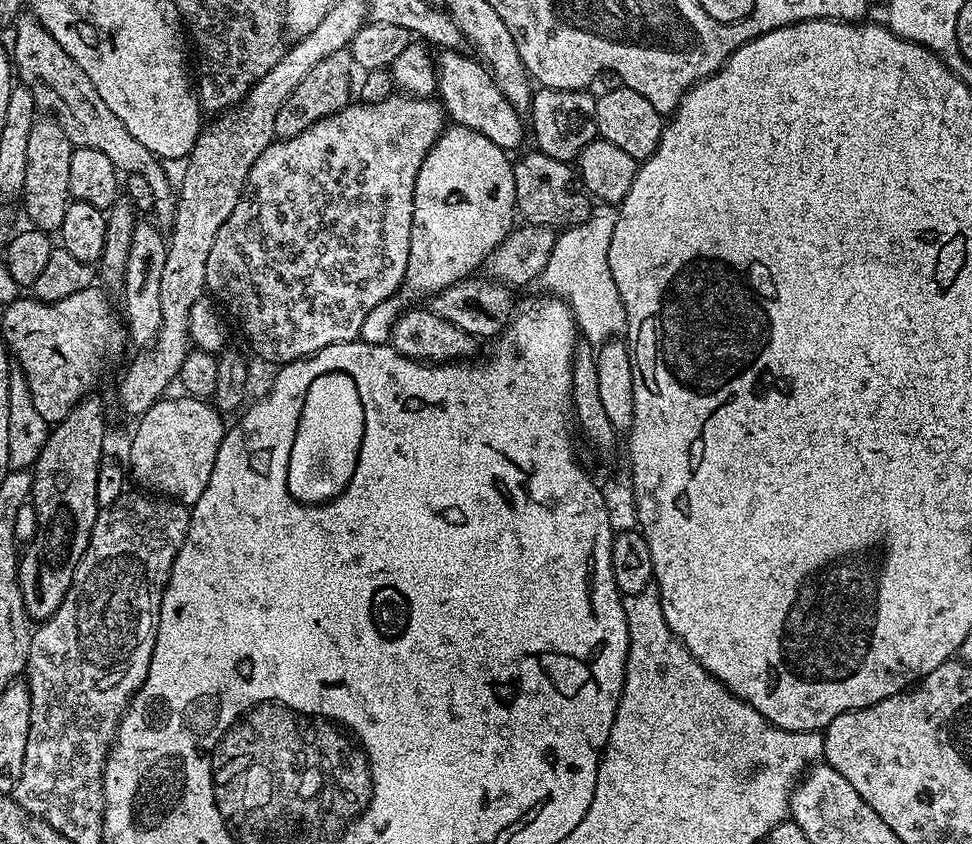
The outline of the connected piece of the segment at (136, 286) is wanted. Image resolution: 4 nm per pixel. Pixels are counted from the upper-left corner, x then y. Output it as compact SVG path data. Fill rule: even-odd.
M138 222L134 226L134 238L130 238L130 255L126 258L126 278L122 295L124 295L124 312L122 308L122 320L126 325L126 336L129 341L132 340L136 346L147 346L155 340L158 330L162 326L162 301L161 301L161 283L162 269L166 266L166 254L168 253L168 242L165 233L160 233L155 228L155 223L144 224Z

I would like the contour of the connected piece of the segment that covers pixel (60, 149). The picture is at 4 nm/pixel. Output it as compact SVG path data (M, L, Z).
M38 118L30 130L30 139L26 149L26 186L22 197L27 223L49 234L59 233L66 218L70 203L70 154L73 150L70 138L62 126L51 118Z

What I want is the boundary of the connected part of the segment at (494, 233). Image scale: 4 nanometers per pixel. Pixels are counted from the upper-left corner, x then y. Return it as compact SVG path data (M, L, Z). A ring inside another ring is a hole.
M445 127L434 142L430 154L418 170L414 186L414 218L410 230L410 258L406 266L406 288L412 292L431 294L446 286L469 279L476 267L483 265L488 256L503 242L514 227L512 216L517 215L516 191L514 190L513 161L508 160L505 149L494 146L490 138L482 138L469 128Z

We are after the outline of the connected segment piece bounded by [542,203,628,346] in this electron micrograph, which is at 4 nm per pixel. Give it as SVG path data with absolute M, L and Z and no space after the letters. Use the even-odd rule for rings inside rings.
M597 203L583 223L563 229L556 237L554 250L550 250L550 260L546 262L542 277L542 284L548 287L545 289L571 308L579 335L593 346L607 344L619 337L619 332L625 331L628 323L618 286L614 286L614 278L610 274L608 257L617 215L613 205Z

